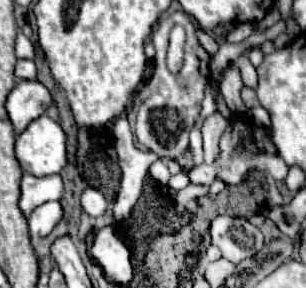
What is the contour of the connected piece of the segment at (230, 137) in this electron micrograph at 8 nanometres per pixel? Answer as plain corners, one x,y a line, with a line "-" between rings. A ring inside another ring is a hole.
231,122
229,128
225,130
223,138
221,138
221,154
215,160
215,164
211,164
211,166
207,166
207,164
193,166
189,170
189,180
193,184
211,184
219,176
227,184
239,184
245,174
256,169
264,172
266,175
273,176
275,180
283,180
287,176
287,166
285,166
285,162
277,154
269,155
259,150
252,135
249,134
249,128
243,122

